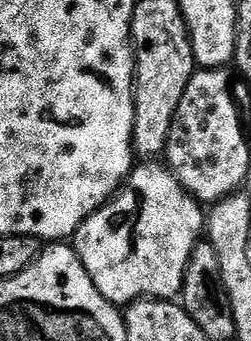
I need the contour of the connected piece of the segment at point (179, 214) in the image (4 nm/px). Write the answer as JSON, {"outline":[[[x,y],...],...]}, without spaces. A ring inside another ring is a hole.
{"outline":[[[150,160],[145,164],[135,165],[118,193],[106,205],[87,216],[78,225],[78,231],[72,235],[74,250],[84,264],[92,284],[96,284],[99,292],[119,308],[145,296],[170,300],[181,295],[182,281],[188,260],[192,256],[192,248],[196,248],[203,237],[204,227],[208,222],[203,203],[182,186],[181,180],[169,165],[157,166],[158,164],[157,161]]]}

